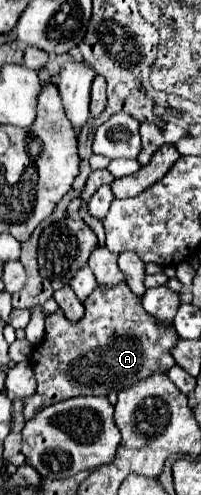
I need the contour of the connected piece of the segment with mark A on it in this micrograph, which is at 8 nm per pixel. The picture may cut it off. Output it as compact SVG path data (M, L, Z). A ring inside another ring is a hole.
M118 285L118 287L110 289L110 291L102 291L102 289L98 287L98 289L94 289L94 293L86 299L86 313L84 313L84 317L82 317L78 323L72 325L72 323L62 315L62 311L56 311L54 315L50 315L50 317L46 319L46 335L44 335L42 343L38 343L38 345L34 347L34 351L32 351L32 355L30 355L30 365L32 365L32 369L34 369L34 377L36 377L36 381L38 381L38 389L36 389L36 393L34 393L30 399L26 399L26 403L24 403L24 417L26 417L26 419L32 419L38 411L42 411L42 407L50 407L52 403L58 403L58 401L64 401L64 399L70 399L70 397L80 397L80 395L108 395L110 391L122 391L122 389L130 387L132 383L140 381L142 377L152 375L152 373L168 373L168 369L174 367L174 359L172 359L172 355L170 355L170 349L174 347L176 341L178 341L176 331L174 331L174 329L168 329L168 331L166 331L166 329L156 327L154 317L150 317L150 315L142 309L142 303L136 299L136 295L130 291L130 287Z

